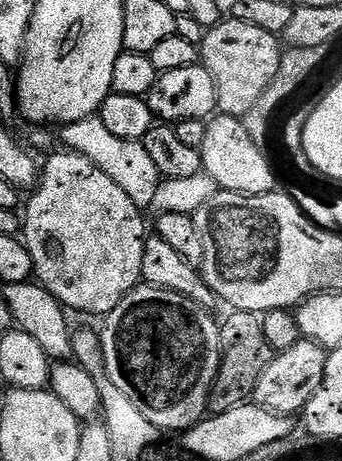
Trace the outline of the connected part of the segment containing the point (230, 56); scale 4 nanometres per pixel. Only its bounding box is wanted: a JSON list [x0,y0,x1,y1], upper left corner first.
[199,16,283,119]

